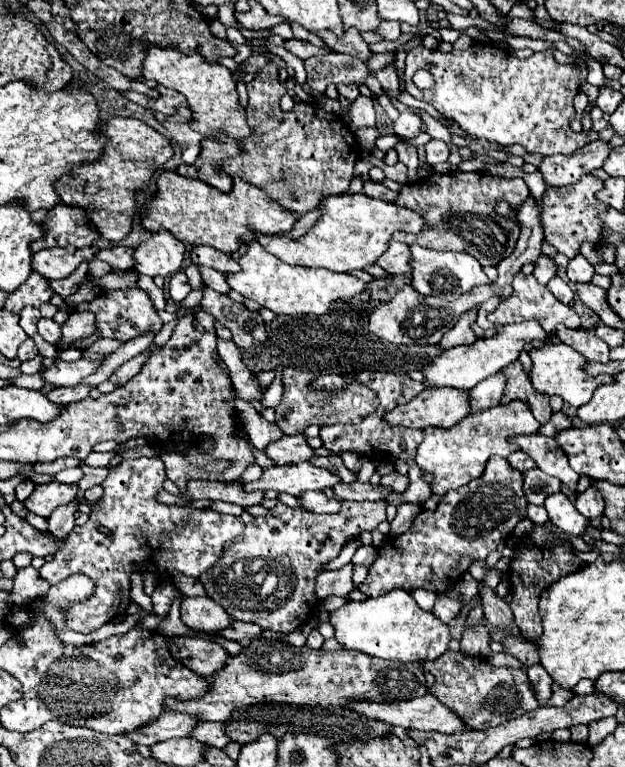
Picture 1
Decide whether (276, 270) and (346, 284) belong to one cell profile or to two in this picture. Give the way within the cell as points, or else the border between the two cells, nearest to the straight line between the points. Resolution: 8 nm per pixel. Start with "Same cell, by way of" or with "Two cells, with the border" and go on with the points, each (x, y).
Same cell, by way of (311, 284)

